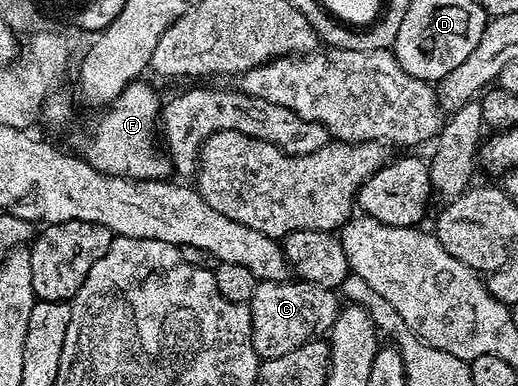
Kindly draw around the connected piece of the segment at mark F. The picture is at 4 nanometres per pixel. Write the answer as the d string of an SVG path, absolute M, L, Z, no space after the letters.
M145 80L127 84L121 95L104 107L105 115L98 120L97 131L83 151L85 161L104 174L156 182L168 179L171 163L168 153L159 145L159 115L162 109L162 99L157 99L156 92Z

